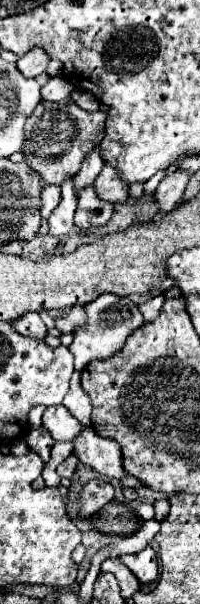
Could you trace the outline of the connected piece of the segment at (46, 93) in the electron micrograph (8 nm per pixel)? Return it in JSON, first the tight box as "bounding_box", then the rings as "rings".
{"bounding_box":[41,76,73,102],"rings":[[[55,76],[41,88],[41,96],[43,100],[59,102],[59,100],[65,100],[71,94],[71,90],[73,90],[73,84],[67,82],[65,76]]]}

